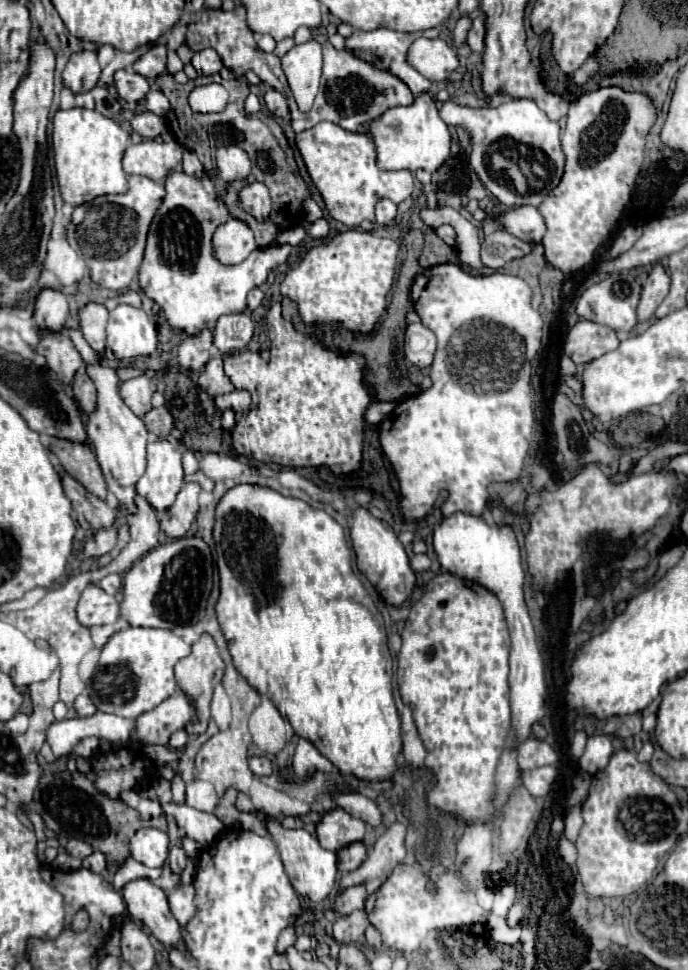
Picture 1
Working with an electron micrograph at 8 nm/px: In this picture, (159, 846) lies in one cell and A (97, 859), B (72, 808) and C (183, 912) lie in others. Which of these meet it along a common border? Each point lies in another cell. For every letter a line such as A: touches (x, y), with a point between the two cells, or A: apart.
A: apart
B: touches (138, 830)
C: apart

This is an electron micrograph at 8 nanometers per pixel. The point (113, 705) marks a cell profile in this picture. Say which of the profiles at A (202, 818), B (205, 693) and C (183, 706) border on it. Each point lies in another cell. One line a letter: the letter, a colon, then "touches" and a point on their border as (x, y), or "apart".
A: apart
B: touches (182, 658)
C: touches (158, 704)

